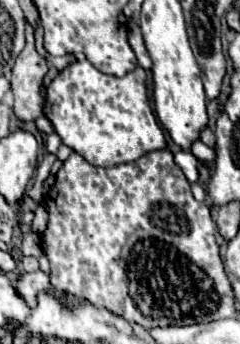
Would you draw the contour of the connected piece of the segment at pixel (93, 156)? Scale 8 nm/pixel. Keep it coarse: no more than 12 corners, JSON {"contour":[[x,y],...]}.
{"contour":[[87,59],[47,87],[43,113],[95,167],[167,149],[147,73]]}

